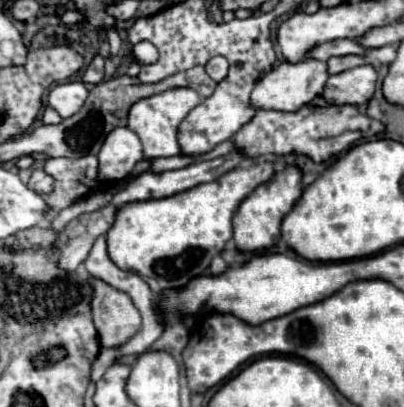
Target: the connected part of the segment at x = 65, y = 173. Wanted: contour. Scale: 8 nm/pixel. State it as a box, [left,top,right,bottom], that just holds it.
[43,158,97,222]

